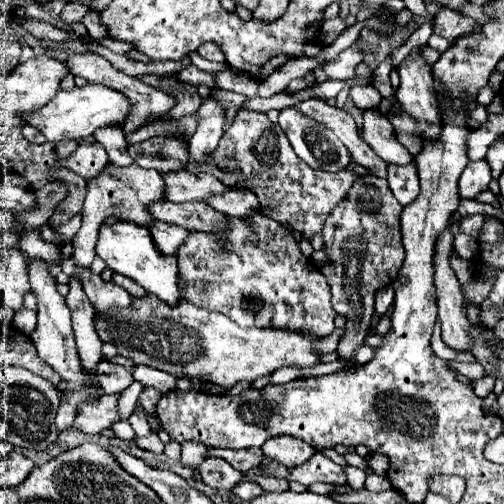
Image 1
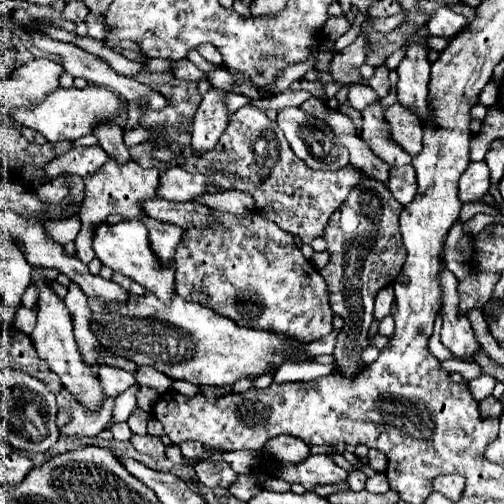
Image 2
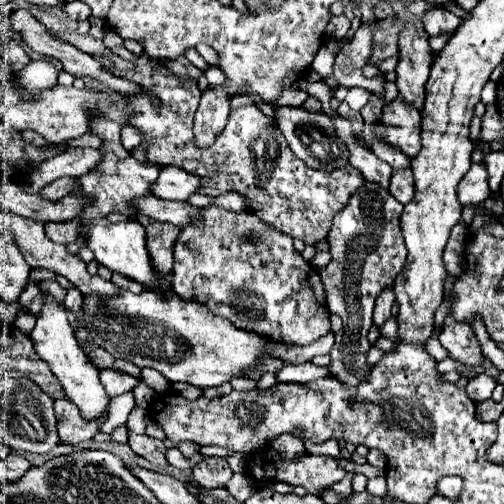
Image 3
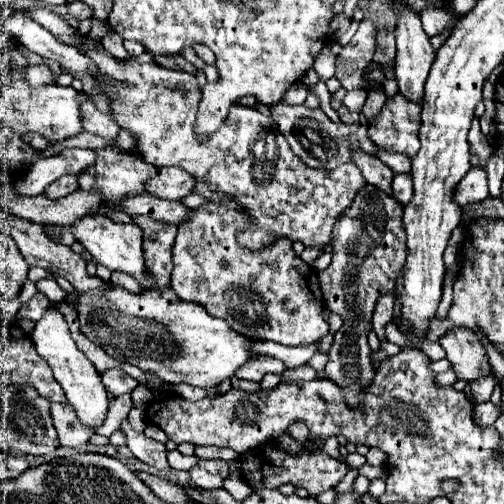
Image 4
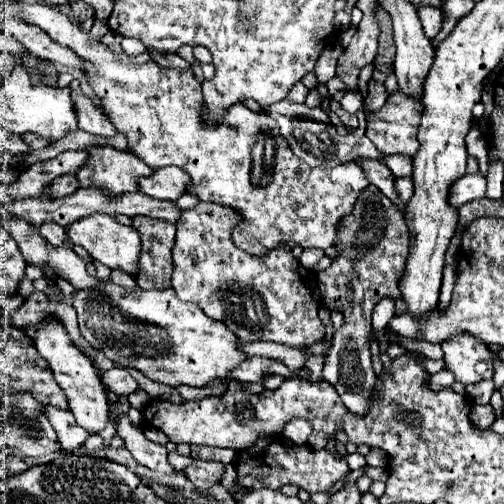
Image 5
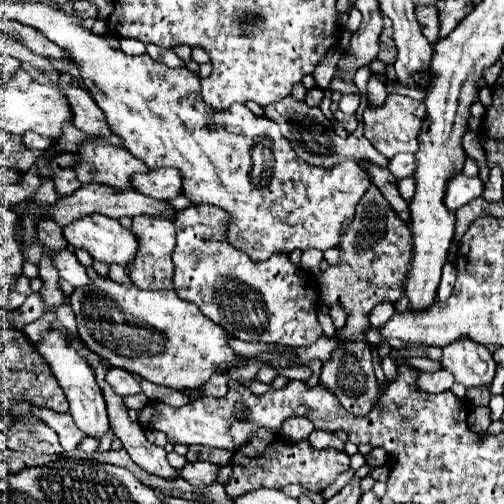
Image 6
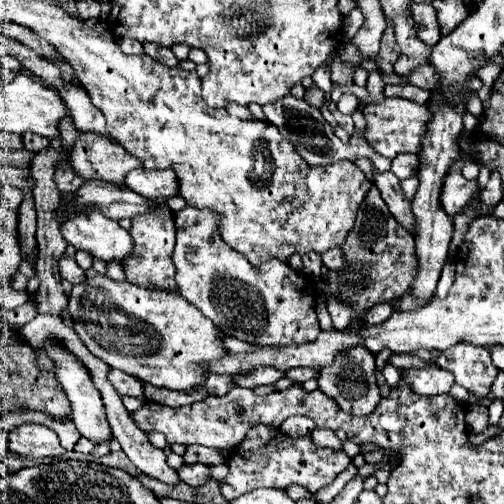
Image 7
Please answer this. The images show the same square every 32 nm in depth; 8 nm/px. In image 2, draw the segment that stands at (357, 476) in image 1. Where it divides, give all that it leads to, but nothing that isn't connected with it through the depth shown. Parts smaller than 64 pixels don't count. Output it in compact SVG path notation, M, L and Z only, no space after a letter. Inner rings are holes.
M352 468L352 470L348 472L348 484L350 484L352 490L362 490L362 488L364 488L364 482L366 482L366 474L364 474L362 470Z

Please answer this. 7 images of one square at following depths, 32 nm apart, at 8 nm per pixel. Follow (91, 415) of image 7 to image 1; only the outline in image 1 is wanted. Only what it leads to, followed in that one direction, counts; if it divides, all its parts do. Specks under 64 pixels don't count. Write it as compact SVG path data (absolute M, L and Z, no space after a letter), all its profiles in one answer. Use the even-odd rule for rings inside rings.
M28 260L28 278L30 278L30 288L38 300L38 326L30 334L30 340L34 342L40 358L48 362L68 382L70 390L76 390L82 384L96 384L96 380L86 376L86 372L80 368L78 350L74 344L74 334L72 334L72 324L70 324L70 310L66 306L64 296L56 290L58 282L50 274L50 266L40 264L38 260Z

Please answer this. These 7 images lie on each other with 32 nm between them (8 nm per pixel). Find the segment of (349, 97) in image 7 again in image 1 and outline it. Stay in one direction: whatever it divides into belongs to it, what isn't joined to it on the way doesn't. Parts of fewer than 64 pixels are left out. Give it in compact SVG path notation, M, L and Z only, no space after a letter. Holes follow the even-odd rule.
M354 86L350 96L352 96L354 104L362 110L376 108L382 102L382 94L374 86Z

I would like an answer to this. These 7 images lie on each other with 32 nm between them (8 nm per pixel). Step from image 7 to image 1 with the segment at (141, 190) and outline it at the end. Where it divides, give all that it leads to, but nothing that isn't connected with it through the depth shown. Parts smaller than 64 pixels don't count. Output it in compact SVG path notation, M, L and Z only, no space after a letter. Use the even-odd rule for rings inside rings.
M176 170L164 176L166 182L166 200L170 202L194 202L194 200L208 200L216 194L226 194L230 188L224 188L224 184L208 174L208 172L188 172L188 170Z

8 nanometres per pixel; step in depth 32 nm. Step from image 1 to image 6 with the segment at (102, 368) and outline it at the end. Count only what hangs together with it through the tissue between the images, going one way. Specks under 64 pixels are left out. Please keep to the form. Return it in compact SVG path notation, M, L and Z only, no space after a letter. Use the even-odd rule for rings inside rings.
M110 368L106 372L106 382L114 388L116 394L120 396L128 396L128 394L138 394L140 386L134 380L134 376L130 372L124 372L122 368Z

